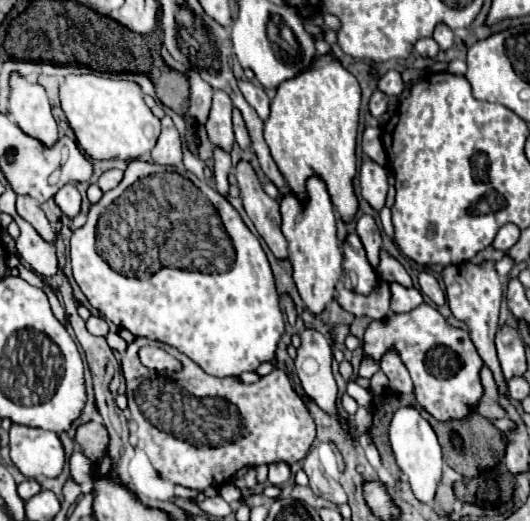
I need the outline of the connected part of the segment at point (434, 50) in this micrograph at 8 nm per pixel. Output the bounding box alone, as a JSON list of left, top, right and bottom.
[414,38,440,58]

